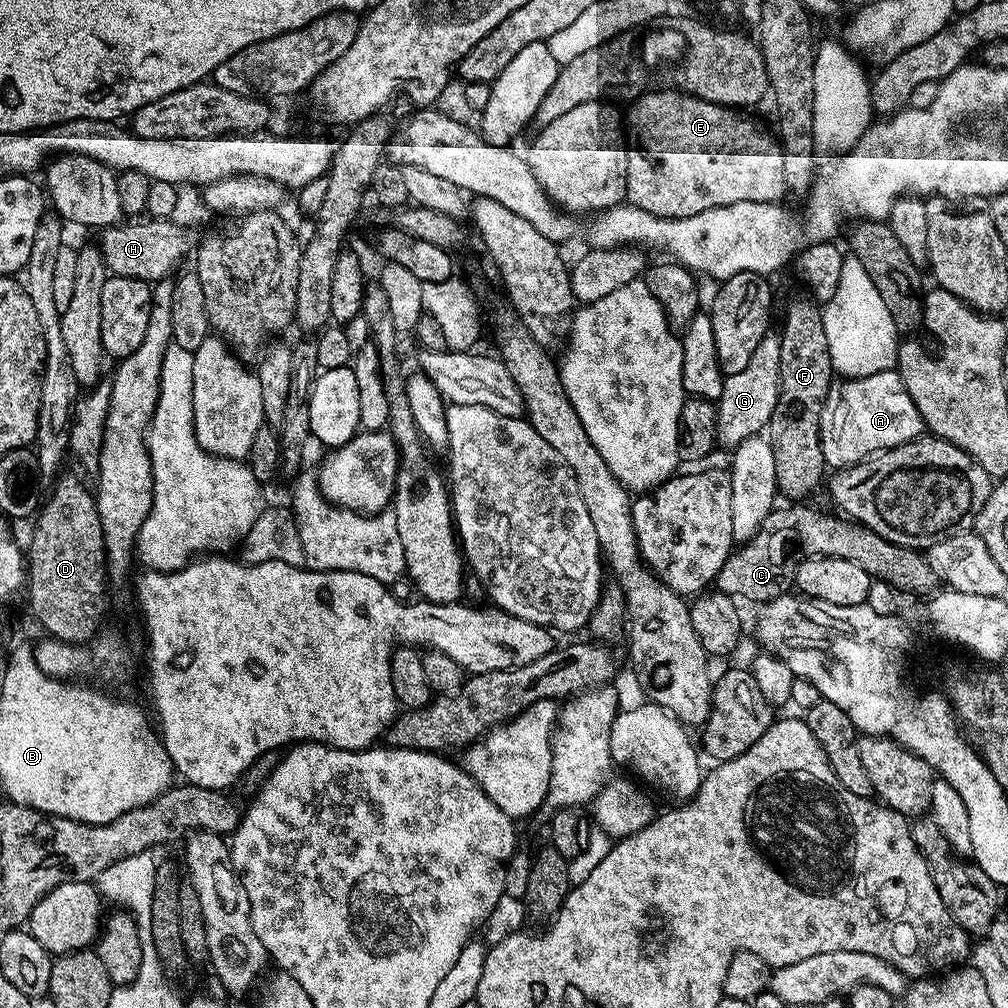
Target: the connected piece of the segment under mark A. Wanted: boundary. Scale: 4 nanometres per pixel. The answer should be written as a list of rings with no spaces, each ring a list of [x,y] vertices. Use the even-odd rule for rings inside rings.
[[[899,371],[879,372],[857,380],[840,378],[833,383],[832,389],[828,392],[820,419],[820,441],[824,462],[832,470],[848,468],[885,448],[893,448],[915,440],[924,431],[922,414],[918,414],[918,406],[914,406]]]

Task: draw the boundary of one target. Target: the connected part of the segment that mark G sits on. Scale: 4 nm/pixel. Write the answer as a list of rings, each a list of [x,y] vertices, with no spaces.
[[[769,334],[758,342],[750,363],[738,374],[725,376],[722,394],[714,402],[716,406],[716,442],[722,449],[734,450],[751,436],[761,435],[774,414],[774,406],[780,393],[780,337]]]

